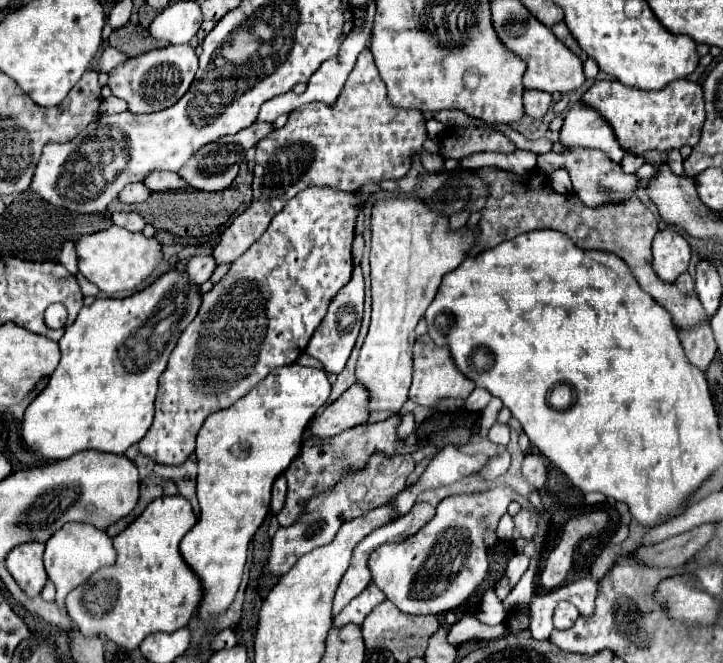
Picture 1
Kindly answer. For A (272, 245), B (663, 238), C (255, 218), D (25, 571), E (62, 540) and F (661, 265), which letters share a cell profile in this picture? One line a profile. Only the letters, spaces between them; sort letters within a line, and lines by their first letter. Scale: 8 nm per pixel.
A
B F
C
D
E

